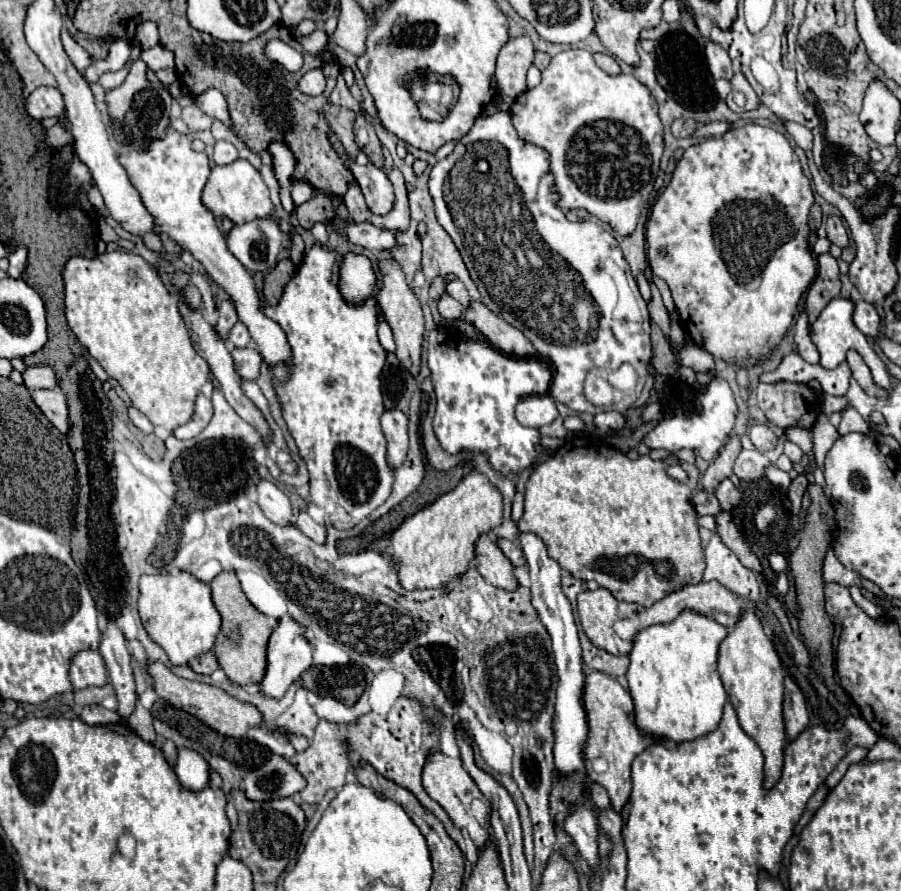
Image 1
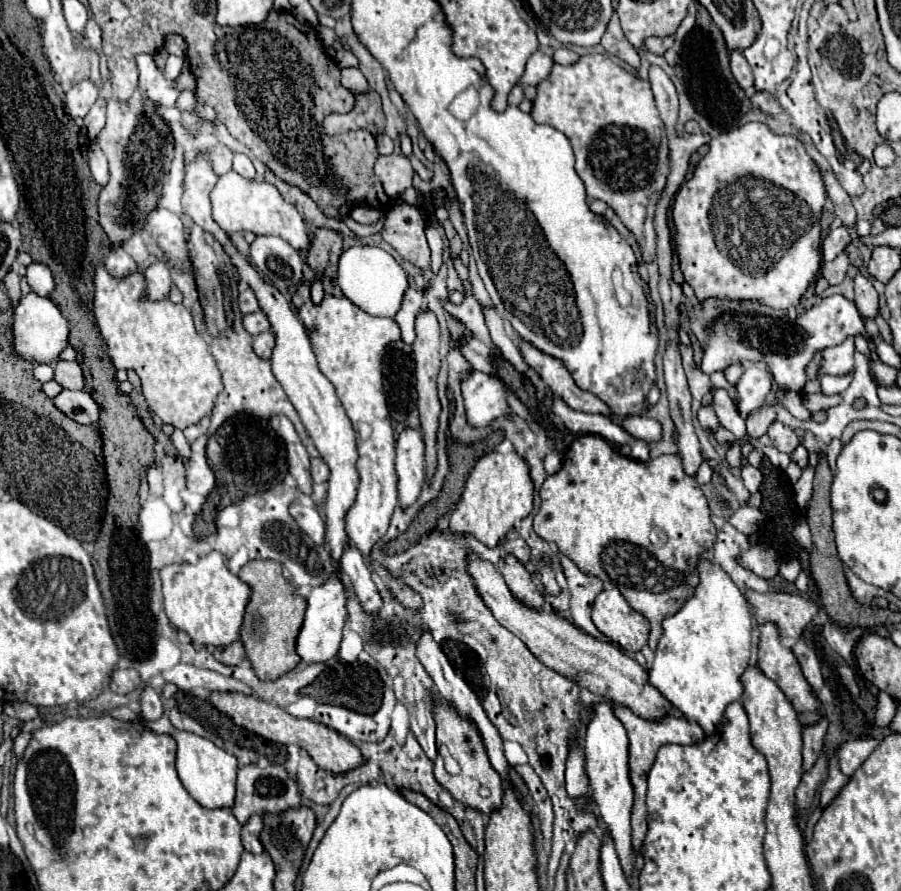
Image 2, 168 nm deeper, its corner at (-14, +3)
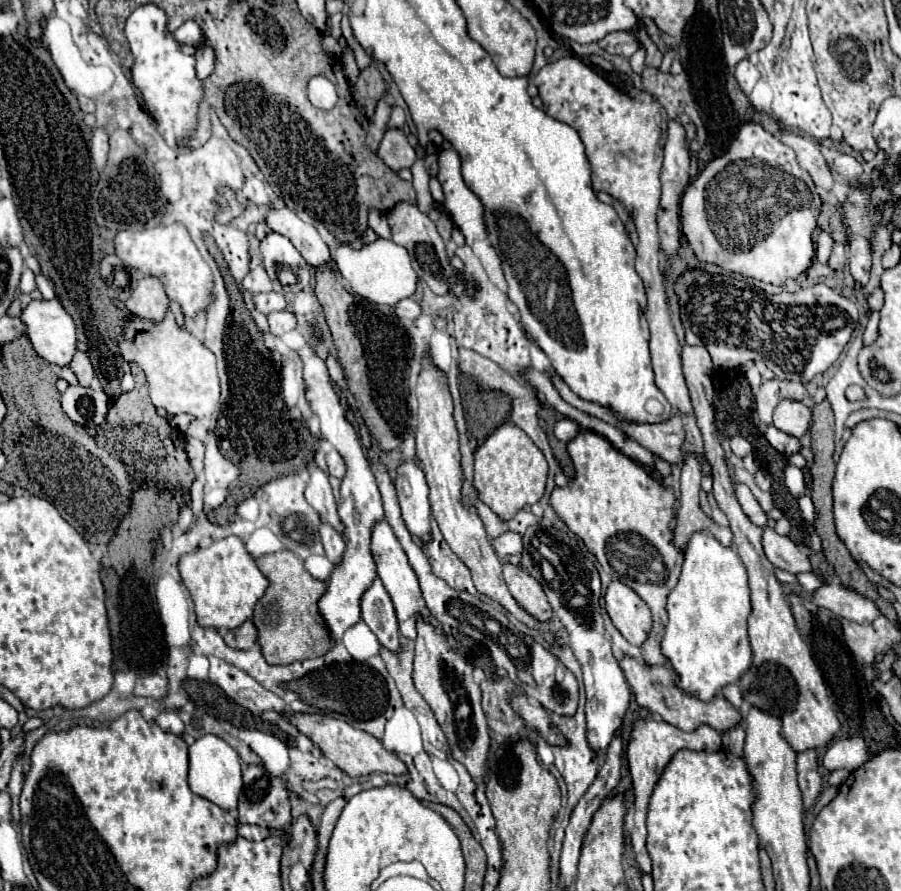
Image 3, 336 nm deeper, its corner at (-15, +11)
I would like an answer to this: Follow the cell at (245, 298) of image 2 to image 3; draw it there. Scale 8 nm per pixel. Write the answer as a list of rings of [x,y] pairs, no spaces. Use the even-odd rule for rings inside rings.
[[[257,266],[253,268],[245,278],[243,278],[243,288],[251,294],[257,294],[257,292],[271,292],[271,280],[265,272],[263,266]]]

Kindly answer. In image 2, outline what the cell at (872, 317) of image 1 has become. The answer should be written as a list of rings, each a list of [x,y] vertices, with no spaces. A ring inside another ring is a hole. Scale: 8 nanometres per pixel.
[[[858,274],[854,278],[854,292],[856,292],[854,302],[856,302],[856,308],[860,310],[860,314],[874,318],[878,314],[878,292],[874,290],[872,282],[866,276]]]

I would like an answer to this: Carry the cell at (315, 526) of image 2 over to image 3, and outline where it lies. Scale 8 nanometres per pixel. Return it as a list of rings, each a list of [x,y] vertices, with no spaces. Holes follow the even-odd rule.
[[[321,522],[321,526],[319,526],[319,536],[321,536],[321,542],[323,542],[323,546],[325,546],[327,558],[329,558],[333,564],[337,564],[337,562],[341,560],[343,548],[345,548],[341,534],[339,534],[335,528],[331,528],[331,524]]]

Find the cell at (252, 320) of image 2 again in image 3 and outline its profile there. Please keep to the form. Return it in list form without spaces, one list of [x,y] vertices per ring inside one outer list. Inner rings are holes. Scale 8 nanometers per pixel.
[[[279,292],[255,294],[253,302],[255,302],[255,308],[259,312],[263,312],[263,314],[271,314],[271,312],[277,312],[277,310],[283,310],[285,308],[285,298]]]

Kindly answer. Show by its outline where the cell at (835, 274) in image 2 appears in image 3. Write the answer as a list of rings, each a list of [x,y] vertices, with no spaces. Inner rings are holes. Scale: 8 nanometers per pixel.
[[[835,242],[835,244],[833,244],[833,254],[831,254],[831,258],[829,258],[829,266],[831,266],[833,270],[841,270],[845,264],[847,264],[845,248],[843,248],[843,244]]]

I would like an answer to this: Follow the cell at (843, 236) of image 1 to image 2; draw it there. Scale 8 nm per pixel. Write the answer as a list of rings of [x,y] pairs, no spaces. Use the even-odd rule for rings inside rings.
[[[820,170],[820,176],[822,176],[824,184],[826,184],[826,194],[828,194],[828,198],[830,198],[832,204],[834,204],[836,216],[838,216],[844,224],[852,226],[852,224],[856,222],[856,210],[854,210],[854,206],[852,206],[852,198],[846,194],[846,190],[840,186],[840,182],[834,178],[832,172]]]

